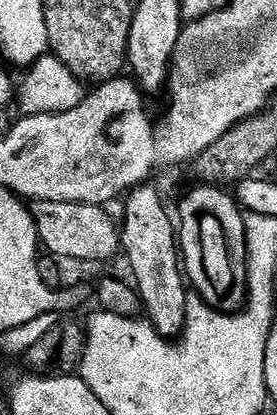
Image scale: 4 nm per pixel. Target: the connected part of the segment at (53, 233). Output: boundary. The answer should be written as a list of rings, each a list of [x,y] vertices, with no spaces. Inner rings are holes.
[[[37,201],[30,206],[31,214],[37,227],[39,244],[50,256],[56,259],[68,257],[71,261],[107,261],[121,249],[121,229],[101,205],[86,205],[85,203],[49,203]]]

